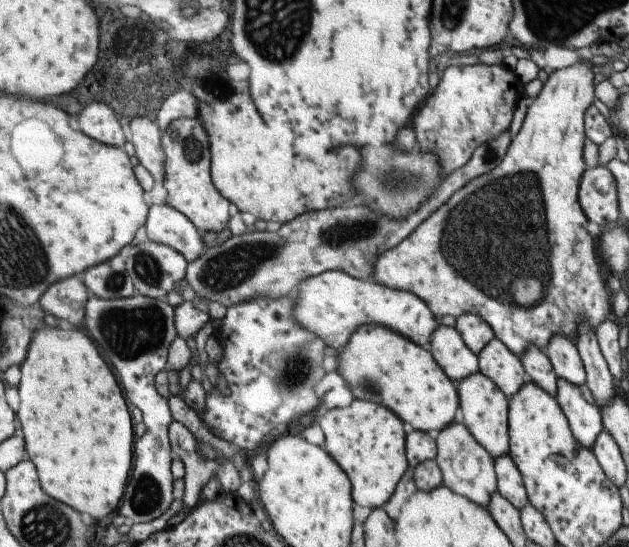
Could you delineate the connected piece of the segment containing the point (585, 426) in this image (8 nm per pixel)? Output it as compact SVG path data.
M560 377L556 380L554 398L564 413L572 436L583 447L591 449L597 434L603 429L598 405L584 383L573 385Z

